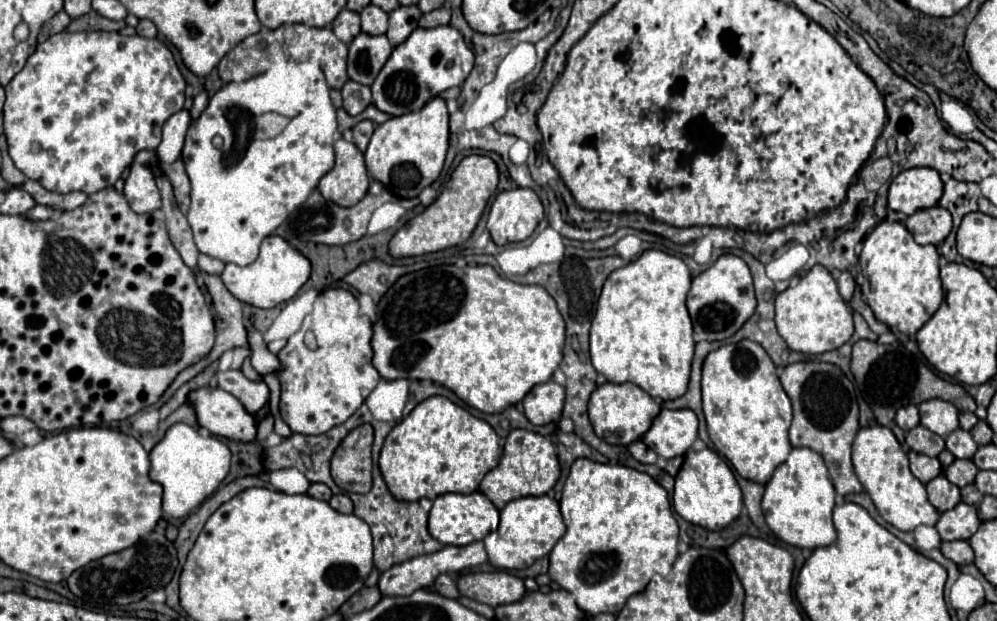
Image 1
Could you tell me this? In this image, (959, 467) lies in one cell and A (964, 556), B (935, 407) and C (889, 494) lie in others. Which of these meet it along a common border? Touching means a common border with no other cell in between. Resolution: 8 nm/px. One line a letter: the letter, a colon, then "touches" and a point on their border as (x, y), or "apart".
A: apart
B: apart
C: apart

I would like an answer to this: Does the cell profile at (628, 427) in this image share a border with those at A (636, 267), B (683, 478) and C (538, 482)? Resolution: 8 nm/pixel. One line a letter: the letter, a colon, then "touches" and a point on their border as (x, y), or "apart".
A: touches (639, 387)
B: apart
C: apart

